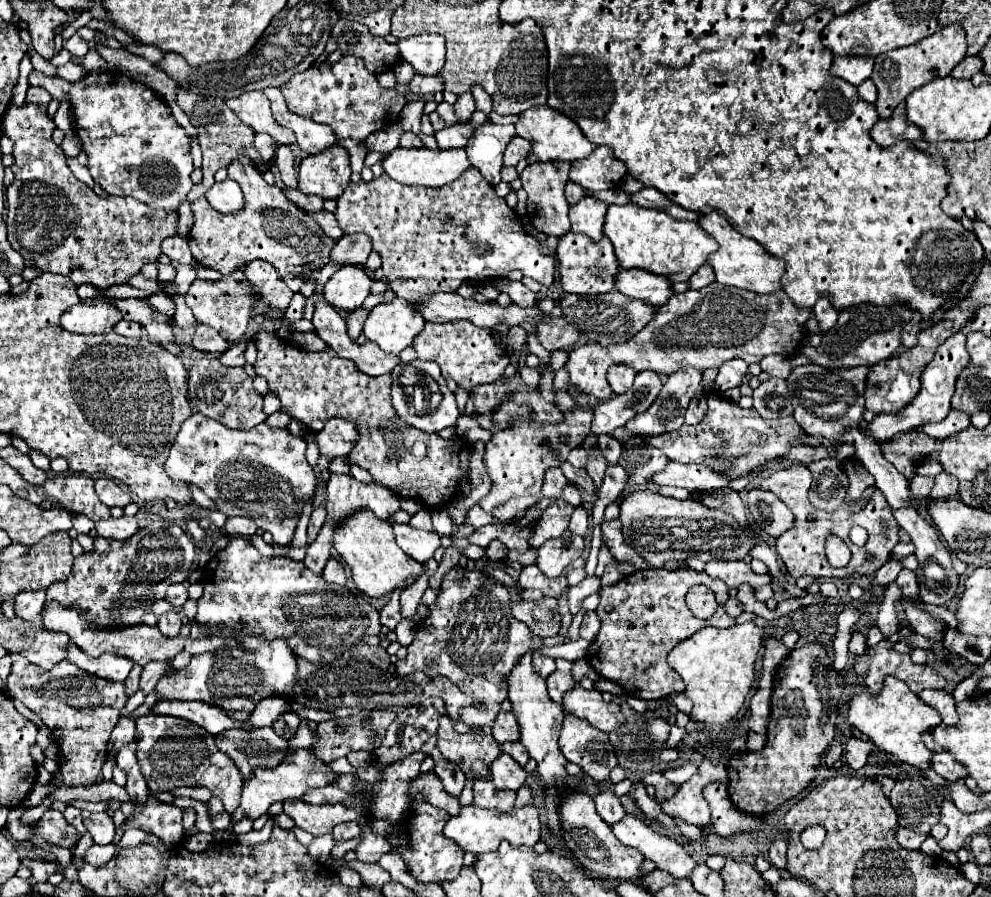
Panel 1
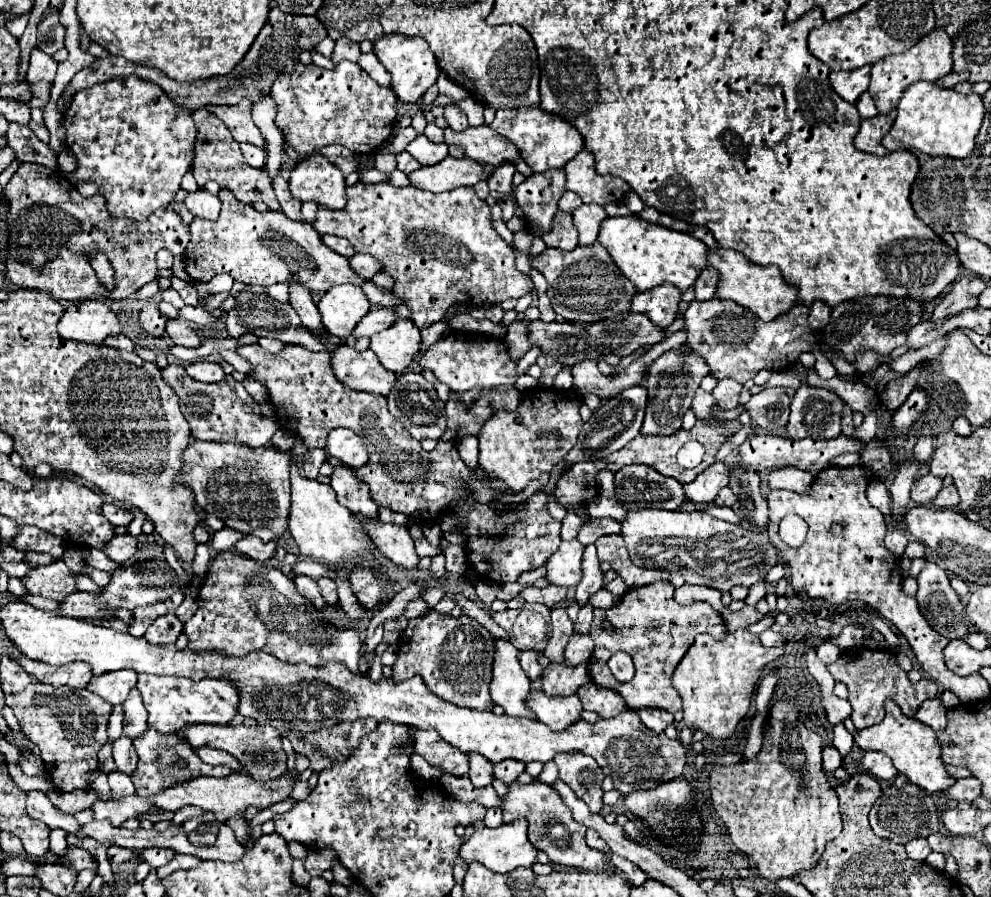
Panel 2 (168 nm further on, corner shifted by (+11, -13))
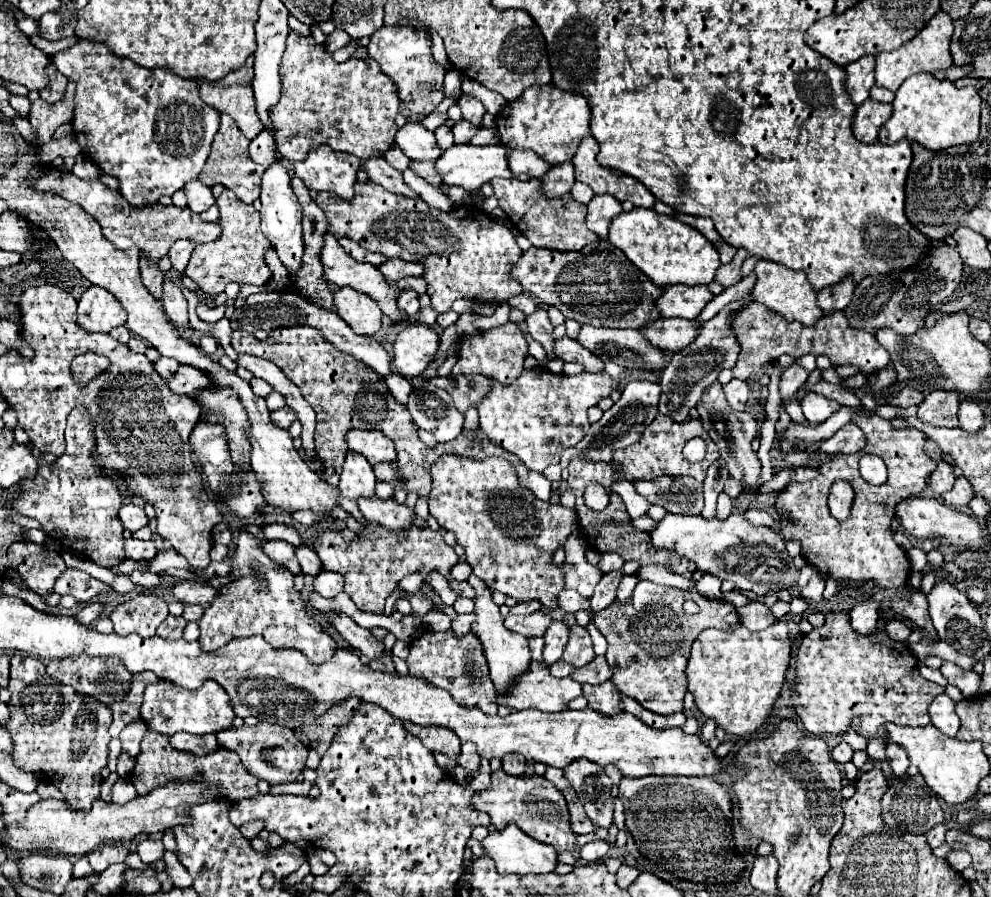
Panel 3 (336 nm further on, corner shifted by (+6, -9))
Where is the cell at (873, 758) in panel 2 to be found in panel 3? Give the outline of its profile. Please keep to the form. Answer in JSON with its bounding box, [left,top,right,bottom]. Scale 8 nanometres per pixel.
[886,742,910,778]

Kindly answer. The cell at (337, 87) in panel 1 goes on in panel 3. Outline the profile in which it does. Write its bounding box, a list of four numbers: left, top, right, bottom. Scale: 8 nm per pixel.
[268,30,400,162]

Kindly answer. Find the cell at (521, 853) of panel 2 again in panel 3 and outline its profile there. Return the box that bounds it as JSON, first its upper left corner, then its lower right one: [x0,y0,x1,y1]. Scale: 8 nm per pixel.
[482,824,558,874]

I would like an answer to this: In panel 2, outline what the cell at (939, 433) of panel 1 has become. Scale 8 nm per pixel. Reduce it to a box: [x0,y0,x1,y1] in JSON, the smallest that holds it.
[831,452,861,466]

